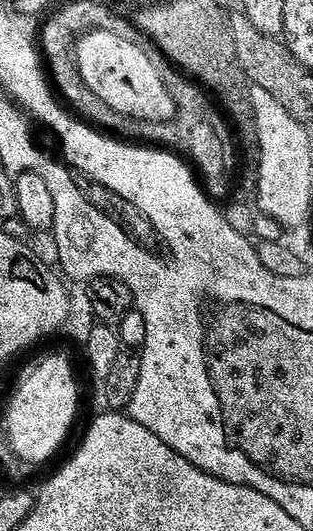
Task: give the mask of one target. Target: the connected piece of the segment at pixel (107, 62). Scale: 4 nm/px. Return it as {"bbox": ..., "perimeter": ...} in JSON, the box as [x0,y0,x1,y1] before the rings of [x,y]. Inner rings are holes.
{"bbox":[76,27,177,123],"perimeter":[[[107,27],[85,32],[76,44],[76,62],[86,79],[86,87],[122,115],[135,121],[166,123],[176,117],[177,98],[172,97],[162,74],[156,70],[152,57],[140,45],[135,45],[120,33],[111,33]]]}

